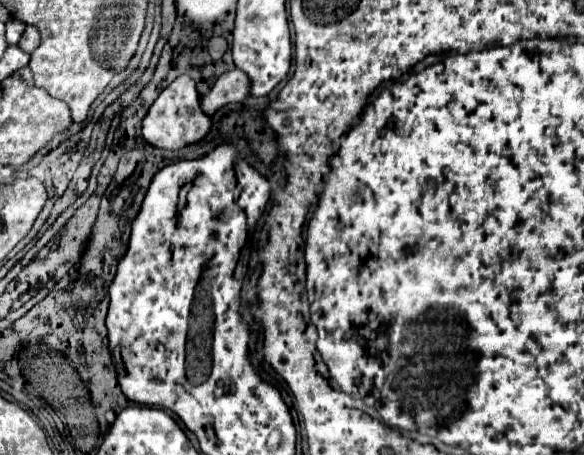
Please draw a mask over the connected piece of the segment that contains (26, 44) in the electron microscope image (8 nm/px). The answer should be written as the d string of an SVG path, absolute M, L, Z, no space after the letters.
M27 26L17 46L19 46L23 52L31 54L31 52L33 52L33 50L39 46L39 30L37 30L35 26Z

